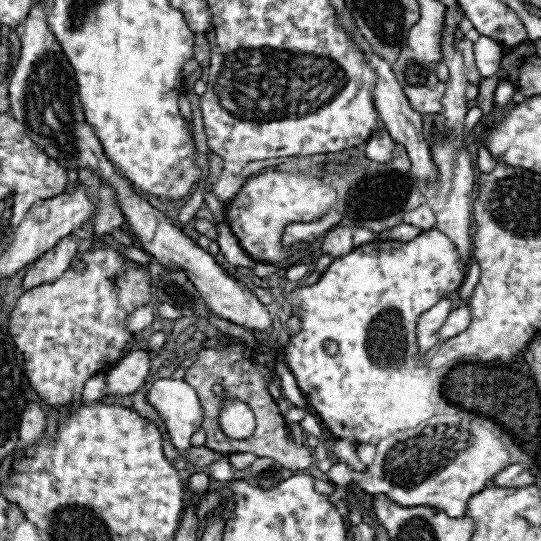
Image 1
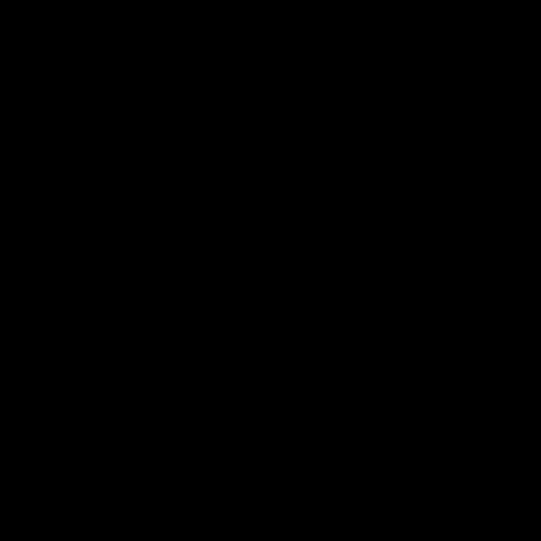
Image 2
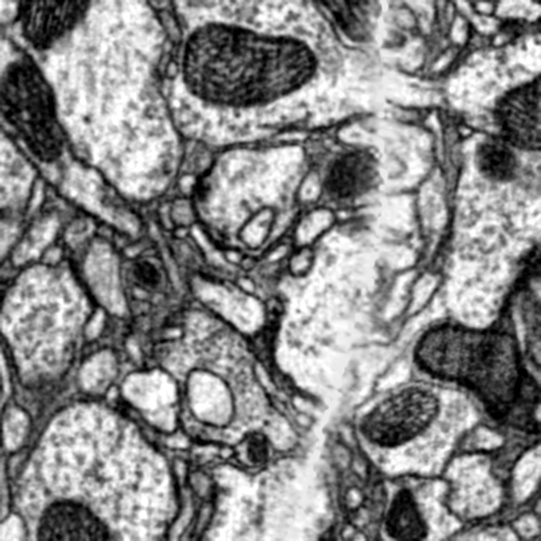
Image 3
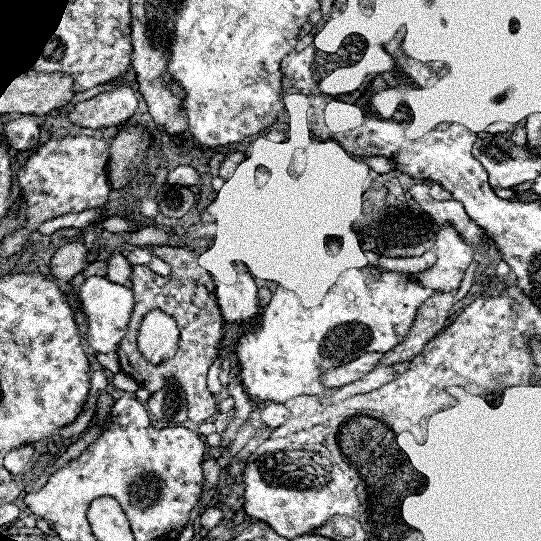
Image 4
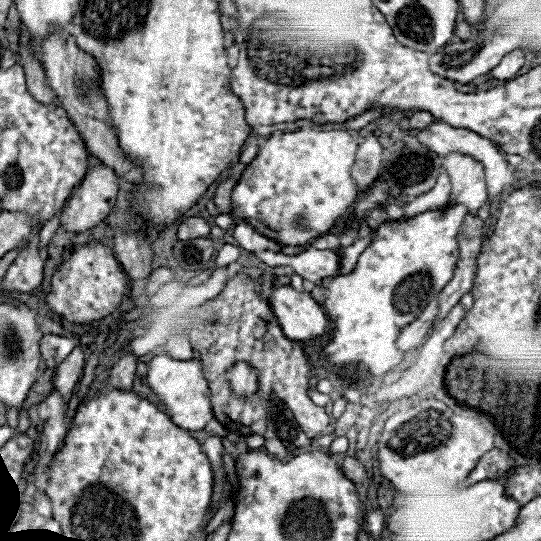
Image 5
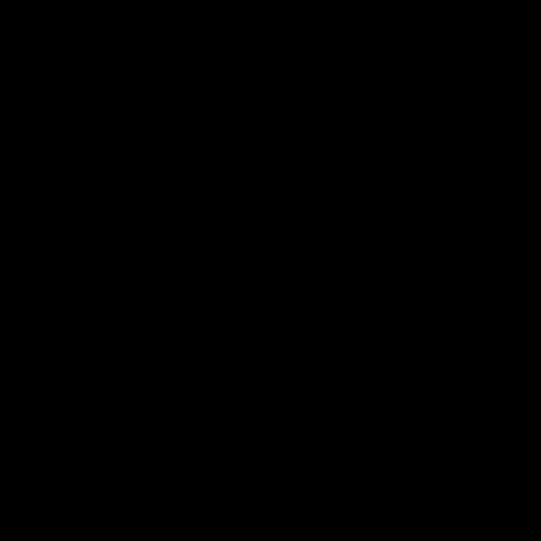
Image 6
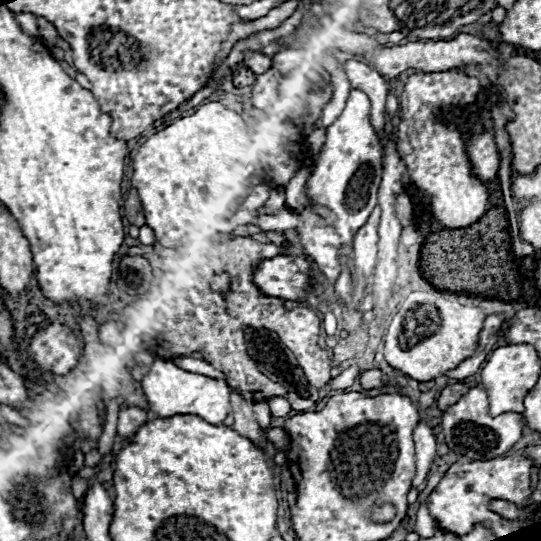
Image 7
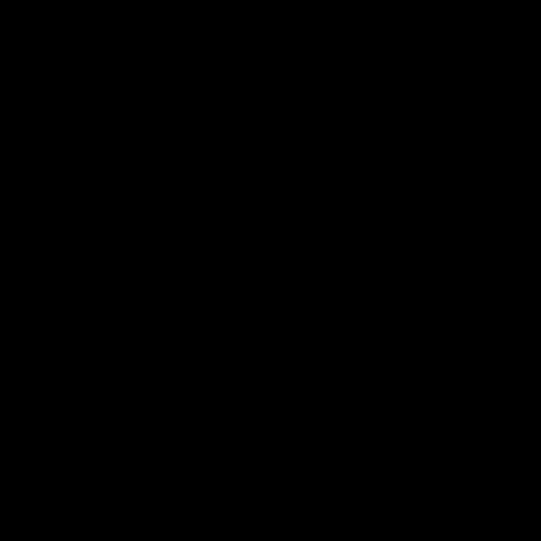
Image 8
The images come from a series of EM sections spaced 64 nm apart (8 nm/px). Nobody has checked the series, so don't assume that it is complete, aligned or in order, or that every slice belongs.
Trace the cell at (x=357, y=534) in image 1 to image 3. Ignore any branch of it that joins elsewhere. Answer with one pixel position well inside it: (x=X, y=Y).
(x=353, y=500)

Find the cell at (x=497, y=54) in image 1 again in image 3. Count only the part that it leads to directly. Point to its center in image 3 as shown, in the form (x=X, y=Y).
(x=460, y=29)

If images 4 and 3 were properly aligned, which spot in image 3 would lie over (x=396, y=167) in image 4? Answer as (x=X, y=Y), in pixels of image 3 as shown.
(x=319, y=125)

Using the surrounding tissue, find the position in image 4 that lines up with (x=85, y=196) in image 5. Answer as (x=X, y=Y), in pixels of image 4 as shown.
(x=109, y=98)

